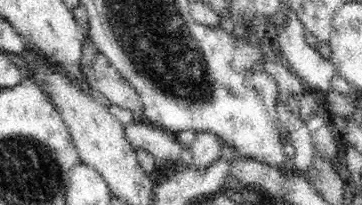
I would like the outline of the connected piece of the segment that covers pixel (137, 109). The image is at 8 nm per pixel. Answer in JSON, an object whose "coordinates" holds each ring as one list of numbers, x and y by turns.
{"coordinates":[[96,55,92,62,95,70,95,89,101,92,107,100,111,101,111,106,116,105,131,111,136,120,143,118,143,105,137,91,127,82,127,79,120,76,115,67,112,67,103,55]]}

